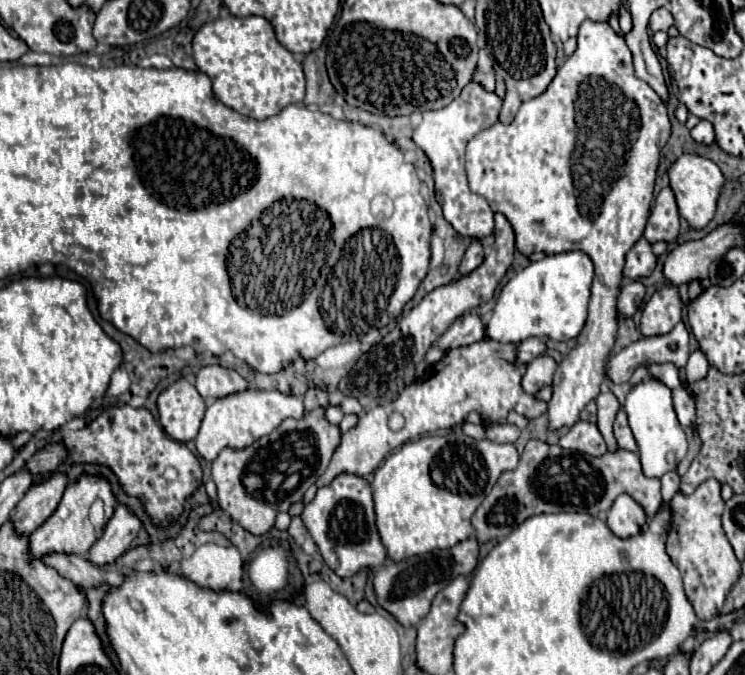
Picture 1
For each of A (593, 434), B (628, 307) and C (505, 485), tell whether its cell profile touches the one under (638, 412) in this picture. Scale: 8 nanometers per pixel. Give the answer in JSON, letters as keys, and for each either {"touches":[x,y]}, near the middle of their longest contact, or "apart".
{"A":"apart","B":"apart","C":{"touches":[642,469]}}

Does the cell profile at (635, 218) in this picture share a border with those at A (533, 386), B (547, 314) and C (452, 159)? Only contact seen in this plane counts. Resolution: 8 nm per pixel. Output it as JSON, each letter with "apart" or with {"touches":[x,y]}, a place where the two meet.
{"A":{"touches":[553,375]},"B":{"touches":[591,280]},"C":{"touches":[465,169]}}

